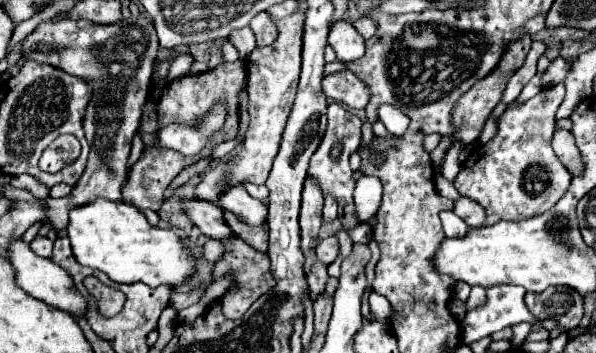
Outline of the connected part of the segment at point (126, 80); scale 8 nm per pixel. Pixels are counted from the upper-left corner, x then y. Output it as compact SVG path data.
M140 16L122 18L114 24L94 24L88 20L60 20L42 22L22 42L24 58L42 64L52 64L72 76L86 80L94 88L94 100L90 100L84 118L84 132L90 142L88 168L80 182L72 188L72 194L60 200L50 200L42 224L52 224L52 230L64 230L68 226L68 212L72 208L94 202L96 198L120 200L122 186L126 182L126 162L130 156L132 138L140 126L142 106L150 92L150 76L154 58L158 54L158 36L154 22Z

